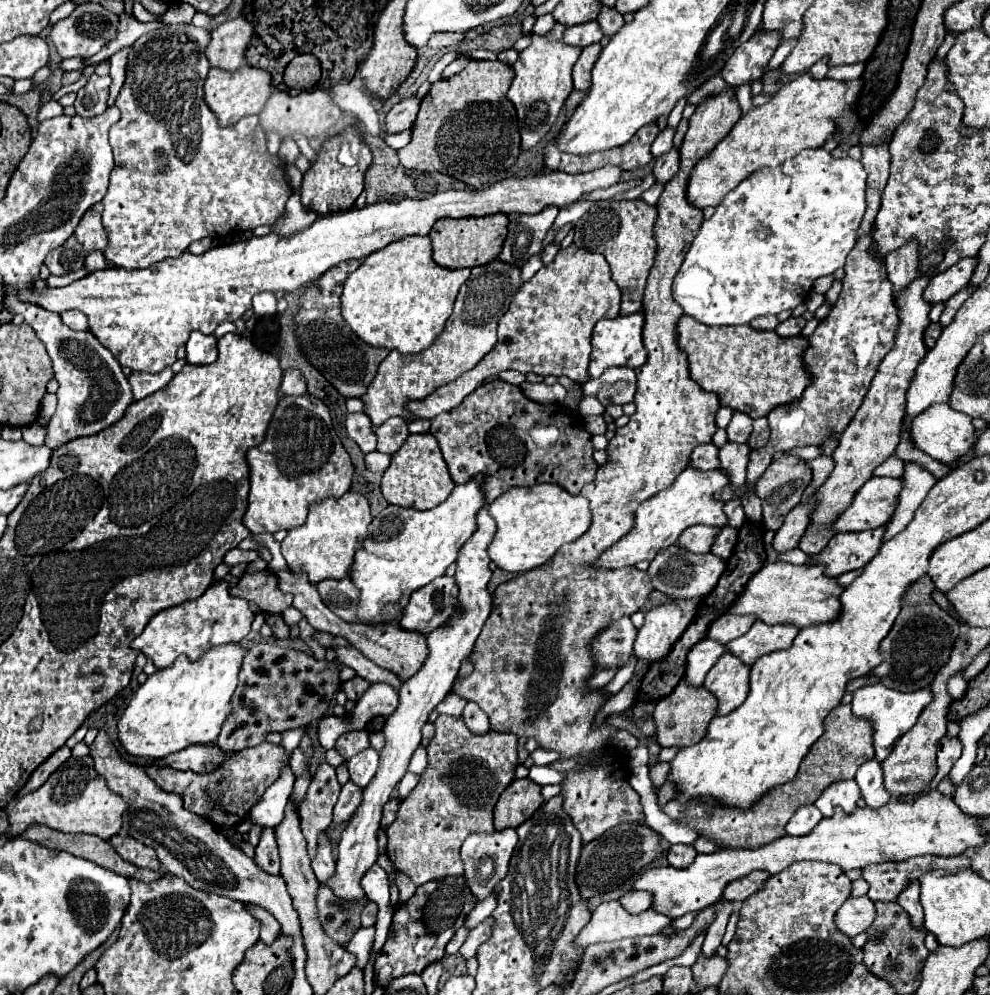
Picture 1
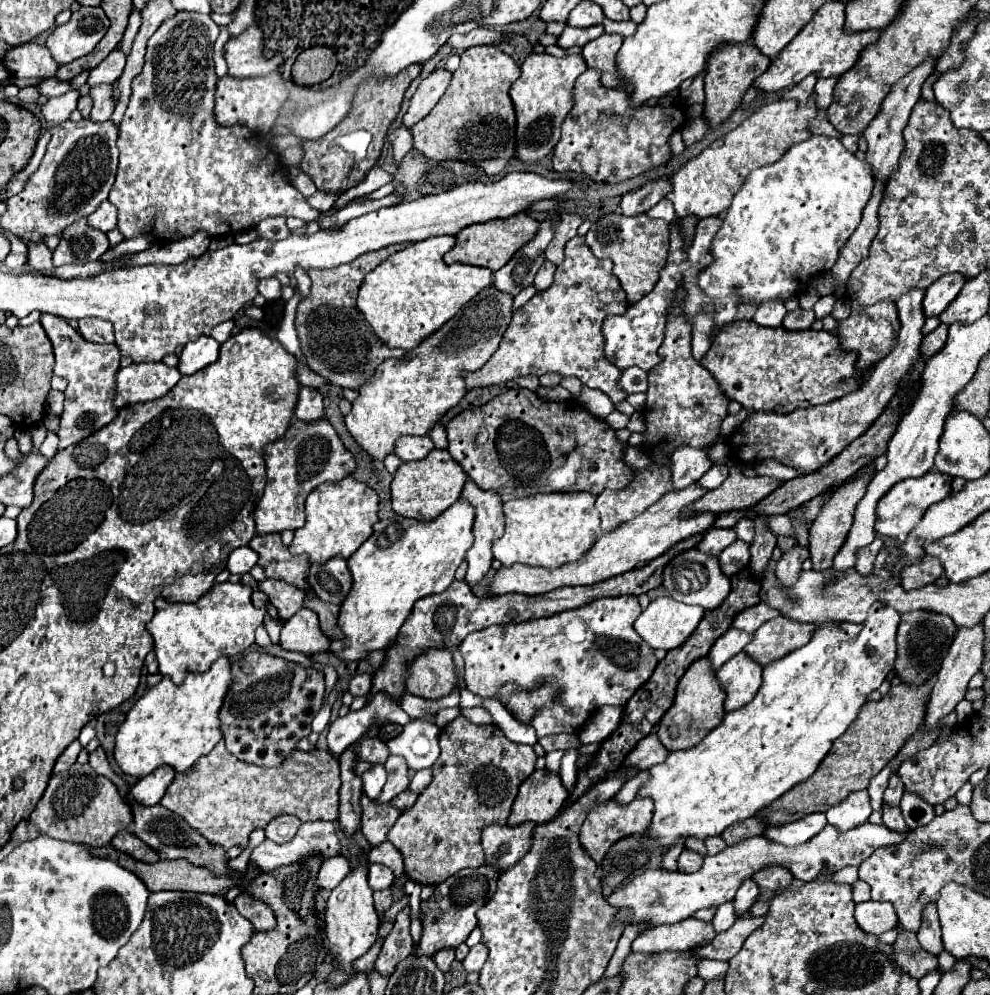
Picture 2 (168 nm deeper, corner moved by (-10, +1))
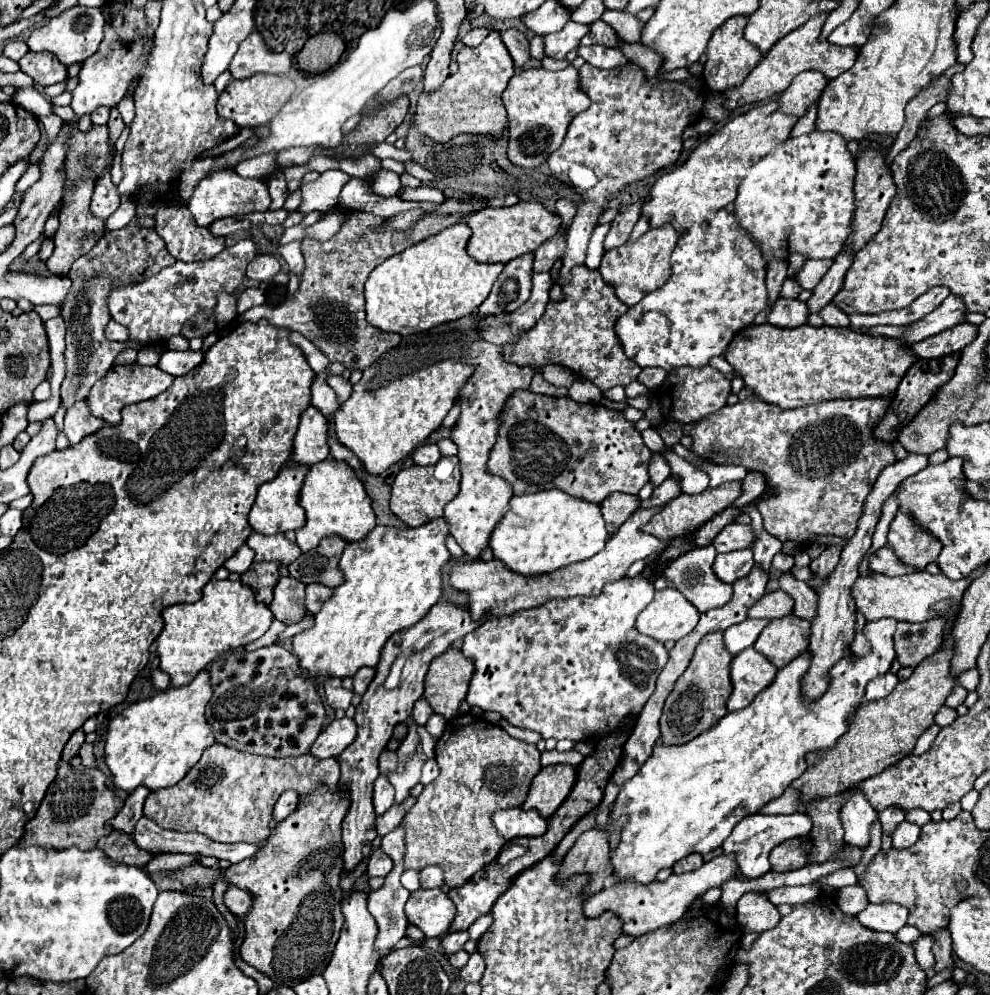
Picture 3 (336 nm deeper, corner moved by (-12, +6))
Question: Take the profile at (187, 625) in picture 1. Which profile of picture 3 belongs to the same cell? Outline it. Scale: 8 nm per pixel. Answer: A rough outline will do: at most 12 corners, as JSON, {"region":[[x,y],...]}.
{"region":[[212,578],[162,610],[160,670],[190,684],[260,638],[272,612],[250,586]]}

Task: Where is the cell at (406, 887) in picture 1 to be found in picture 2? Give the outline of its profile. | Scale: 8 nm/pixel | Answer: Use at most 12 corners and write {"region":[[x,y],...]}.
{"region":[[410,907],[396,915],[376,959],[376,969],[390,977],[396,963],[412,951]]}

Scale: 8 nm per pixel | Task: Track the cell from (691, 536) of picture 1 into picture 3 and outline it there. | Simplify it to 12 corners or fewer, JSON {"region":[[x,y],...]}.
{"region":[[728,524],[712,540],[716,552],[750,548],[752,528]]}

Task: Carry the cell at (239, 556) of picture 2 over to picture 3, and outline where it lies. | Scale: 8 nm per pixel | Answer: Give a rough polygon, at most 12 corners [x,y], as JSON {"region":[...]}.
{"region":[[246,544],[226,560],[224,568],[244,574],[254,562],[254,552]]}

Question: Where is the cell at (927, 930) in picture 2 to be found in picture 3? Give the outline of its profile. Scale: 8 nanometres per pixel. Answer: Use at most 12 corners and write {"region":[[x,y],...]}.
{"region":[[948,928],[930,936],[934,940],[934,970],[952,964],[952,940]]}

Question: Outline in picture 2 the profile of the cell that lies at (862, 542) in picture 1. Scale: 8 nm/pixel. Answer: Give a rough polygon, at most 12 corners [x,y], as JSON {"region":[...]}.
{"region":[[874,539],[858,551],[856,571],[872,575],[874,559],[880,553],[882,541]]}

